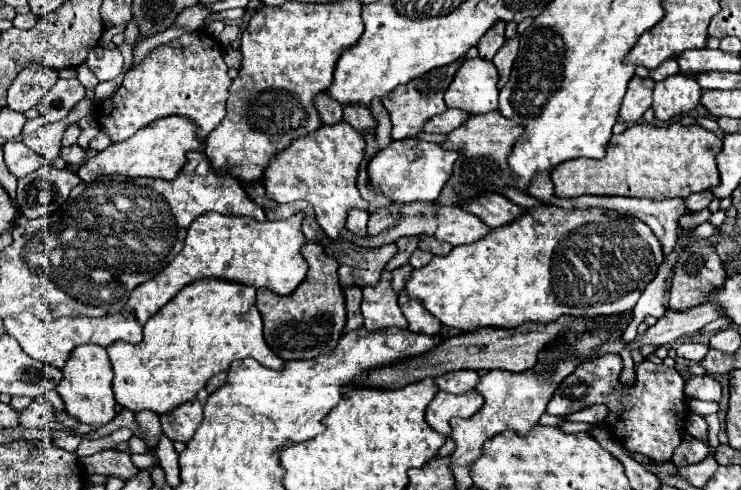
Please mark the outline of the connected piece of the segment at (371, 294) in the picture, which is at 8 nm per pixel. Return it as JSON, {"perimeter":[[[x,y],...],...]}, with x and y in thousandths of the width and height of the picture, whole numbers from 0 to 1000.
{"perimeter":[[[518,555],[507,584],[491,588],[489,608],[489,645],[491,669],[505,678],[518,665],[548,665],[548,649],[537,624],[537,600],[526,584],[529,559]]]}

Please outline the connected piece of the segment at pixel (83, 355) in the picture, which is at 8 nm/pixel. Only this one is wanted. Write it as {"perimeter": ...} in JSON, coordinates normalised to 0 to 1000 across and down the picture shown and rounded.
{"perimeter":[[[111,702],[94,718],[92,739],[84,751],[84,780],[78,784],[78,804],[89,824],[89,841],[113,865],[138,869],[157,849],[157,816],[151,800],[151,743],[146,735],[143,710],[132,702]]]}

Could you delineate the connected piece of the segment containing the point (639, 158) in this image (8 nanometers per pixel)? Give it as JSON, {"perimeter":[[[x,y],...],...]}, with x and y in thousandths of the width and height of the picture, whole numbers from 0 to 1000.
{"perimeter":[[[856,253],[839,273],[826,278],[812,327],[777,322],[748,343],[745,371],[750,400],[777,404],[785,396],[804,400],[856,400],[856,404],[926,404],[937,392],[950,392],[969,380],[966,318],[974,310],[974,282],[942,253],[901,257]]]}

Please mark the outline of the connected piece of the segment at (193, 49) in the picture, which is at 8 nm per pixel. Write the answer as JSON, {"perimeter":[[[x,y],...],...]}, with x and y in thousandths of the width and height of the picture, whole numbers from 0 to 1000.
{"perimeter":[[[275,61],[248,65],[229,90],[208,98],[167,155],[167,167],[157,192],[138,208],[132,249],[151,290],[165,290],[189,261],[200,257],[205,245],[240,233],[262,245],[270,261],[267,278],[278,282],[305,233],[310,171],[313,163],[300,118],[297,86]]]}

